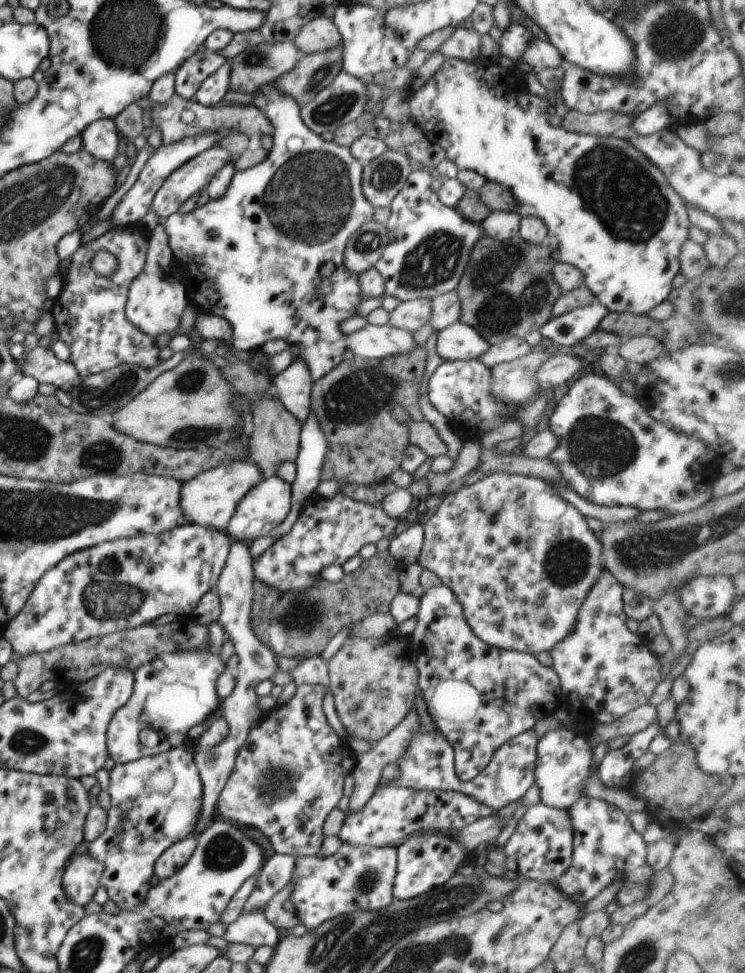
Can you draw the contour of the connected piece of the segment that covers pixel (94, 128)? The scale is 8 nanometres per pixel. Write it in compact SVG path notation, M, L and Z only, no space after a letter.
M100 119L88 125L81 132L83 149L97 158L112 163L118 150L117 126L113 119Z

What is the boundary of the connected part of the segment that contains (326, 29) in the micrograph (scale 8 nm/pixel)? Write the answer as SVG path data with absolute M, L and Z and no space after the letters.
M323 14L307 22L294 40L302 55L331 51L342 42L342 34L334 21Z

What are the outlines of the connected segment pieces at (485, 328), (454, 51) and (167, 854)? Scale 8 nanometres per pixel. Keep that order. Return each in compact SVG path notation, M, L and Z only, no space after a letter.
M519 234L511 239L499 241L484 236L473 247L470 262L457 284L457 295L461 302L459 320L475 328L491 345L510 339L514 335L524 338L533 330L540 330L550 318L556 299L562 294L561 288L553 277L555 264L551 248L547 244L527 243Z
M458 26L438 50L448 59L474 61L480 58L480 39L481 35L474 27Z
M192 834L167 848L155 862L154 870L159 880L163 881L176 874L176 871L188 862L196 845L196 834Z

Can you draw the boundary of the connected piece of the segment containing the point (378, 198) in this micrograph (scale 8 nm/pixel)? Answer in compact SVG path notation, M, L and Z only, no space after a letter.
M388 149L363 165L363 195L374 209L389 208L411 172L410 158L401 150Z

